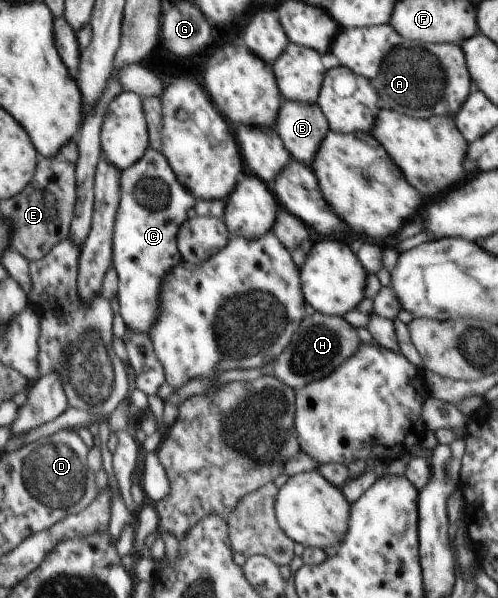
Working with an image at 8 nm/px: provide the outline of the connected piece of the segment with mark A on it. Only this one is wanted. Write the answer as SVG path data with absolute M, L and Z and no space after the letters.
M414 40L394 47L382 61L378 77L371 82L378 91L381 109L420 119L456 115L474 86L460 44L428 44Z

